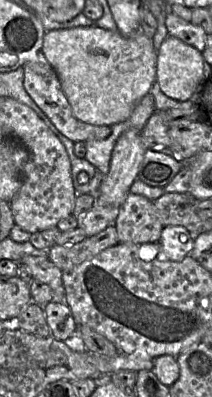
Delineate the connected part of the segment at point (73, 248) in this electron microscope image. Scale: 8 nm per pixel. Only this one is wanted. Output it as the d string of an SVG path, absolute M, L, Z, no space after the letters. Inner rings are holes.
M113 224L78 243L53 245L48 249L48 257L61 271L71 271L118 243L117 229Z

